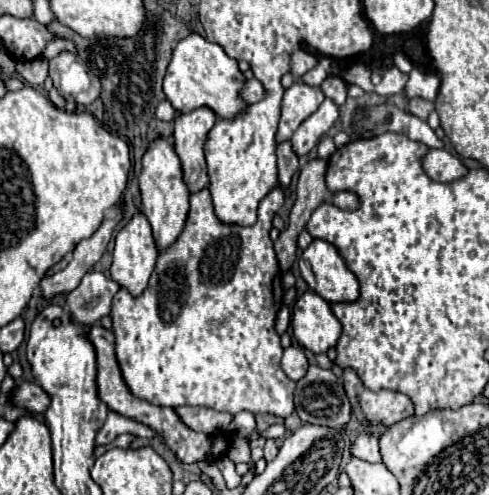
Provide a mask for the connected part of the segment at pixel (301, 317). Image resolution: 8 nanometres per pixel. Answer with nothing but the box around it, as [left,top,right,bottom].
[292,291,342,353]

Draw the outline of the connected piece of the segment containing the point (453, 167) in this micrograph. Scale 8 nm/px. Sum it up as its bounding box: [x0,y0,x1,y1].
[422,149,468,183]

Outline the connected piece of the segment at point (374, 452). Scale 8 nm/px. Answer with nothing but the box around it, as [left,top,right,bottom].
[352,433,380,463]

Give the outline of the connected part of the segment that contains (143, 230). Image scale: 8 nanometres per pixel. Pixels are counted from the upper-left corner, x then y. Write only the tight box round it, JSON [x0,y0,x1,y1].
[110,213,158,297]

